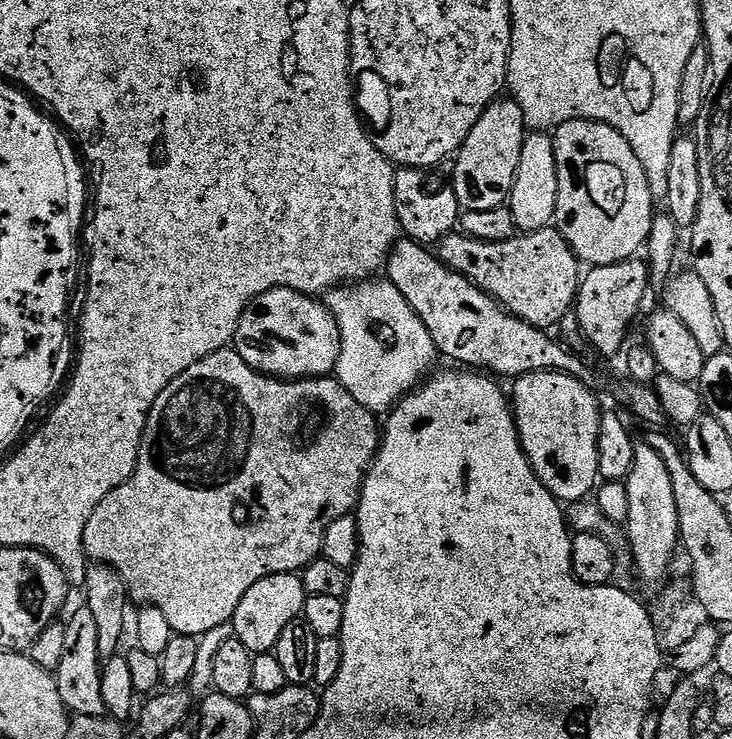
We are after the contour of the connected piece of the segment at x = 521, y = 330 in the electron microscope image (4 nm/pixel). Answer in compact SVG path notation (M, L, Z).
M407 238L397 240L388 256L386 280L402 292L402 296L413 307L418 318L425 323L426 330L429 331L433 342L436 343L436 351L441 357L449 356L450 359L460 363L457 365L471 366L476 370L487 370L497 377L515 378L525 376L527 372L565 372L568 376L581 380L589 388L599 389L599 378L578 357L571 356L558 341L551 340L548 337L551 335L545 329L535 328L525 320L511 316L491 296L487 296L478 285L471 284L462 274L458 274L453 268L444 265L439 255L432 253L431 256L428 252L431 251L425 245L418 243L417 240Z

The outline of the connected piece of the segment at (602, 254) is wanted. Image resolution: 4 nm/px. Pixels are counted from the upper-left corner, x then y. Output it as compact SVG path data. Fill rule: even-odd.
M571 120L565 124L560 124L554 129L552 136L554 142L554 150L556 151L556 161L558 162L558 206L556 207L555 227L564 235L566 242L572 247L573 254L576 259L588 266L597 264L621 264L624 260L633 259L637 255L636 252L645 247L648 242L648 235L652 229L652 221L654 219L654 201L652 191L648 185L648 175L642 166L642 162L638 162L638 154L634 154L634 150L630 146L630 142L626 142L626 138L622 138L622 134L618 134L618 130L614 130L609 124L599 124L597 120Z

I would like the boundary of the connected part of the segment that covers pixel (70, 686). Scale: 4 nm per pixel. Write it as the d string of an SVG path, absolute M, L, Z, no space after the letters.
M87 606L73 614L64 624L66 630L66 647L62 653L62 662L56 667L54 679L58 686L58 694L62 694L62 702L69 713L78 716L102 716L107 713L108 707L102 696L102 657L100 654L100 630L98 622L94 620L94 614Z

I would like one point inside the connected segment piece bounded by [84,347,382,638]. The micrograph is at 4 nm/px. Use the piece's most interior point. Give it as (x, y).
(188, 538)

